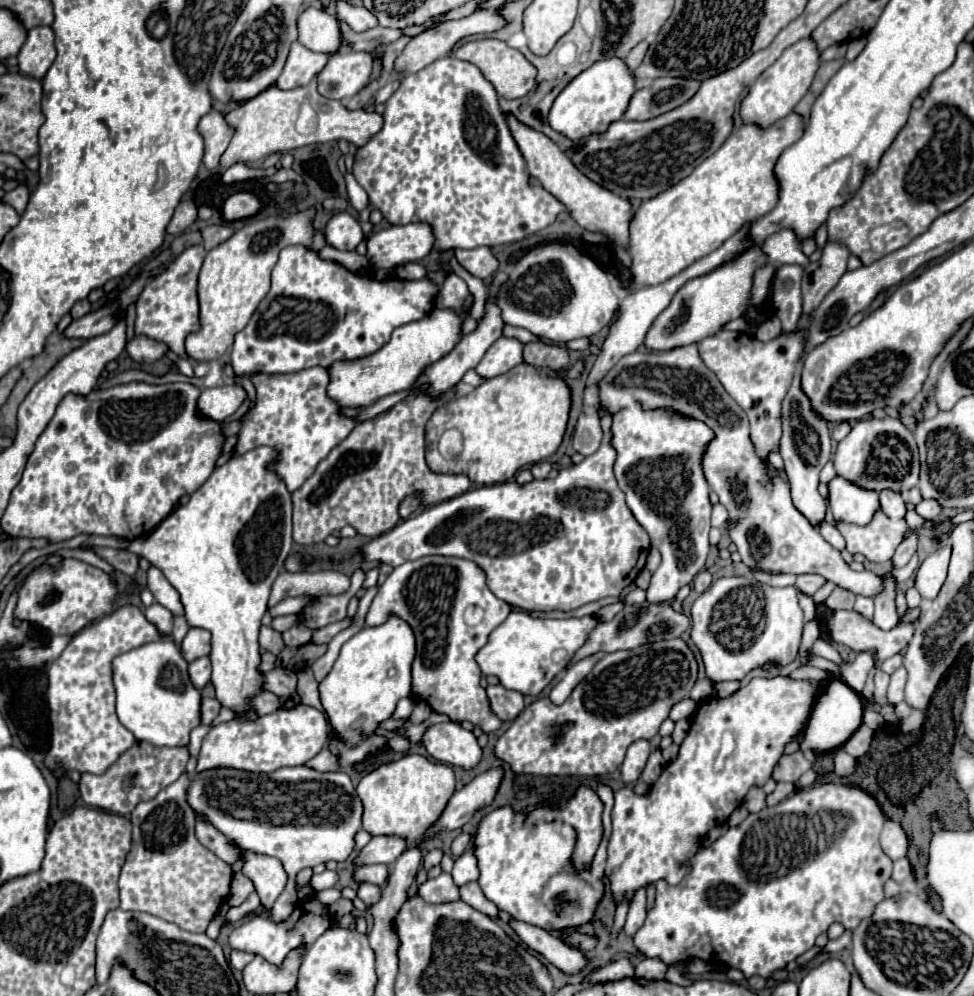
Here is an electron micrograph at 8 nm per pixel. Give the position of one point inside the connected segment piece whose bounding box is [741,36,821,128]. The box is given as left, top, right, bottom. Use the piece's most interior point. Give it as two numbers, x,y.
775,93

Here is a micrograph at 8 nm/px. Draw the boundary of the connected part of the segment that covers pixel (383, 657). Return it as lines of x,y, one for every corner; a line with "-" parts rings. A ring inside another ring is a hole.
391,616
383,626
359,630
351,640
347,640
341,648
341,654
333,666
333,670
319,682
319,698
323,710
329,718
333,734
329,734
327,750
337,758
343,750
365,742
379,728
383,720
389,720
395,712
395,706
401,698
411,694
411,662
415,658
415,636
407,622
-
389,668
395,668
395,676
389,676

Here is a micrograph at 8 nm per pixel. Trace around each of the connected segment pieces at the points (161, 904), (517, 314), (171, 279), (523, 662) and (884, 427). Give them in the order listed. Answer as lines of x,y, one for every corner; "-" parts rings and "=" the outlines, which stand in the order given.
183,772
173,784
161,790
155,798
139,802
131,812
133,822
133,842
127,854
125,866
119,876
119,892
121,892
121,910
139,910
163,918
167,922
175,922
179,928
187,932
205,932
209,920
215,916
219,906
229,896
231,884
231,868
223,860
219,860
213,852
205,850
195,838
195,814
187,802
189,790
189,774
=
559,242
535,246
513,266
507,284
501,288
499,306
503,310
505,324
525,328
533,332
537,338
555,344
567,344
569,340
577,340
585,336
589,338
601,332
601,328
609,326
619,314
619,298
611,290
607,272
603,272
589,256
583,256
573,244
559,244
=
189,246
181,252
171,266
167,266
159,276
155,276
137,300
135,334
143,334
157,342
165,342
175,354
185,356
185,336
199,330
199,304
197,304
197,278
203,266
207,250
199,246
=
515,610
497,626
489,642
477,652
477,664
485,676
493,674
507,690
517,690
525,696
539,696
555,676
567,670
573,654
587,642
591,630
599,624
595,616
583,618
531,618
523,610
=
885,416
881,420
877,418
863,418
859,420
851,432
847,434
847,438
843,438
835,450
835,456
833,456
833,462
835,462
835,470
839,476
863,486
863,488
871,488
871,490
885,490
885,488
891,488
895,492
905,492
913,486
917,486
919,482
919,454
917,454
917,444
915,444
915,438
913,434
895,418
891,416

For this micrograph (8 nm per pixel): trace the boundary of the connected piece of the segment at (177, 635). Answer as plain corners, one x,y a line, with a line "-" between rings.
175,616
175,628
173,628
173,640
175,640
175,644
181,644
183,636
187,634
187,630
189,630
189,626
187,626
185,618
183,616

